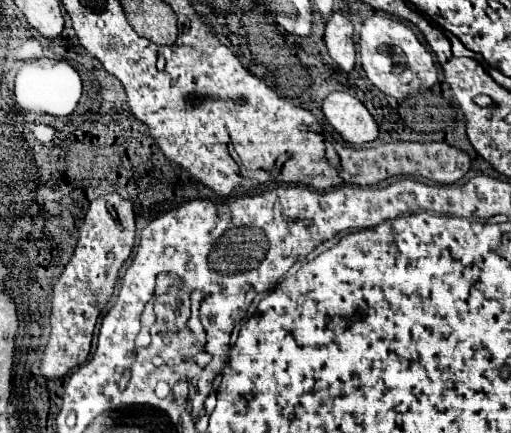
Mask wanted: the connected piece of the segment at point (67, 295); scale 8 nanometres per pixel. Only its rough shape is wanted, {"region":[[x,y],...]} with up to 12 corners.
{"region":[[91,202],[55,284],[41,376],[87,360],[135,228]]}

